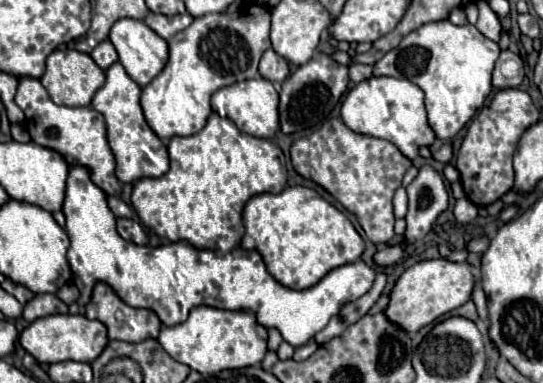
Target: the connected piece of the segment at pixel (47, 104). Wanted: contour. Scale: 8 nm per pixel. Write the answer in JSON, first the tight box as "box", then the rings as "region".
{"box":[16,78,120,196],"region":[[[20,78],[16,104],[24,110],[26,130],[36,144],[56,150],[66,158],[68,164],[88,166],[92,170],[92,180],[96,186],[100,186],[108,196],[120,196],[120,182],[114,174],[114,154],[110,152],[106,140],[106,124],[100,112],[96,112],[90,106],[70,108],[54,104],[44,86],[40,84],[40,80],[36,78]]]}

